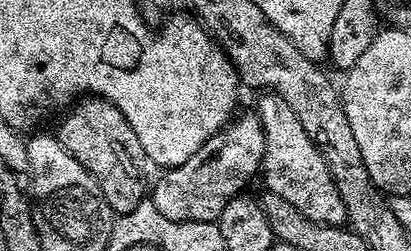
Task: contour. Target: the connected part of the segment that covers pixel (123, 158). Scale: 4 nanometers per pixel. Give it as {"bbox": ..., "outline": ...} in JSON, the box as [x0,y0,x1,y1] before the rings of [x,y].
{"bbox":[57,96,149,214],"outline":[[[91,96],[80,99],[63,118],[57,139],[95,179],[105,202],[109,202],[112,213],[122,214],[144,203],[149,192],[149,161],[145,150],[141,150],[141,138],[133,134],[133,126],[125,122],[121,110],[117,110],[113,102],[103,100],[100,96]]]}

